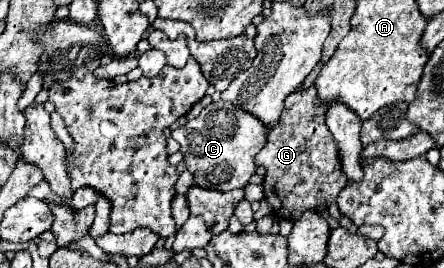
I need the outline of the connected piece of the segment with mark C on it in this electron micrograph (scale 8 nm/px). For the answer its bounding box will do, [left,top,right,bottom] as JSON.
[172,100,266,192]

